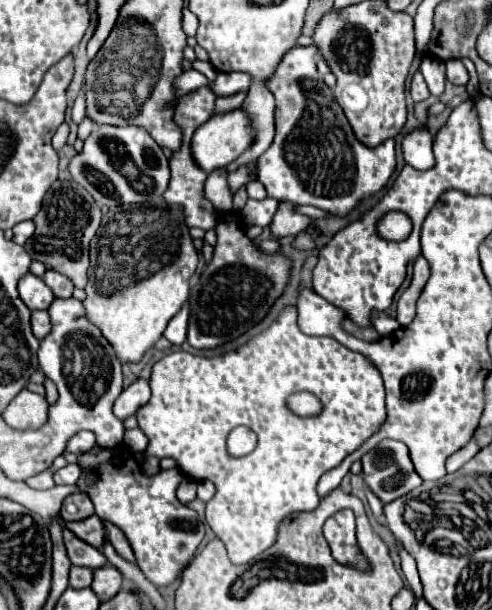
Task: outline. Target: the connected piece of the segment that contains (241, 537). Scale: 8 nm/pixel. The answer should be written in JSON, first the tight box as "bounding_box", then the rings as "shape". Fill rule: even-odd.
{"bounding_box":[136,309,386,563],"shape":[[[284,309],[282,315],[270,325],[270,329],[266,329],[264,333],[260,333],[258,337],[254,337],[248,345],[236,349],[236,351],[230,351],[226,355],[220,355],[220,357],[200,357],[200,355],[192,355],[192,353],[186,353],[186,351],[174,351],[174,353],[168,353],[164,355],[160,361],[154,363],[152,367],[152,375],[150,375],[150,387],[152,387],[152,397],[148,401],[148,405],[144,405],[136,417],[138,417],[138,427],[148,435],[150,439],[150,445],[146,449],[146,457],[148,455],[156,455],[156,457],[172,457],[178,461],[178,467],[192,479],[198,479],[198,481],[212,481],[216,485],[216,495],[208,501],[208,507],[206,507],[206,521],[208,525],[212,527],[212,531],[216,533],[218,539],[224,541],[226,549],[228,549],[228,555],[234,563],[248,563],[250,559],[254,559],[256,555],[260,555],[262,551],[266,551],[274,541],[276,541],[276,533],[278,533],[278,523],[288,515],[288,513],[294,513],[294,511],[312,511],[314,507],[318,507],[320,503],[320,497],[316,493],[316,483],[318,479],[332,467],[340,465],[342,459],[346,455],[350,455],[354,449],[358,449],[370,435],[374,435],[382,421],[386,419],[386,407],[384,407],[384,385],[382,385],[382,377],[378,373],[378,369],[360,353],[354,353],[350,349],[346,349],[344,345],[340,345],[338,341],[330,339],[330,337],[308,337],[304,335],[298,325],[296,325],[296,309]],[[296,391],[310,391],[314,393],[322,405],[324,405],[324,411],[318,415],[318,417],[298,417],[294,415],[288,407],[286,407],[286,397],[296,393]],[[238,425],[244,425],[248,429],[252,429],[256,435],[258,435],[258,447],[254,449],[254,453],[246,455],[246,457],[230,457],[226,453],[226,437],[228,433],[238,427]]]}

